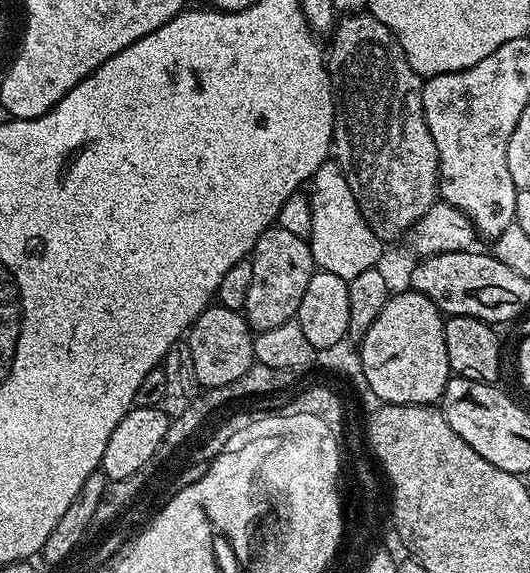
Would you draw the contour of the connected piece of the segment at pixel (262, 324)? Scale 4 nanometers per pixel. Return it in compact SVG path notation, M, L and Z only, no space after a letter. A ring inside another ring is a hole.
M278 227L269 228L257 239L249 260L253 267L253 283L249 283L249 295L245 295L242 308L246 321L255 331L281 327L281 323L298 314L305 287L309 287L309 279L313 279L317 271L308 238Z

